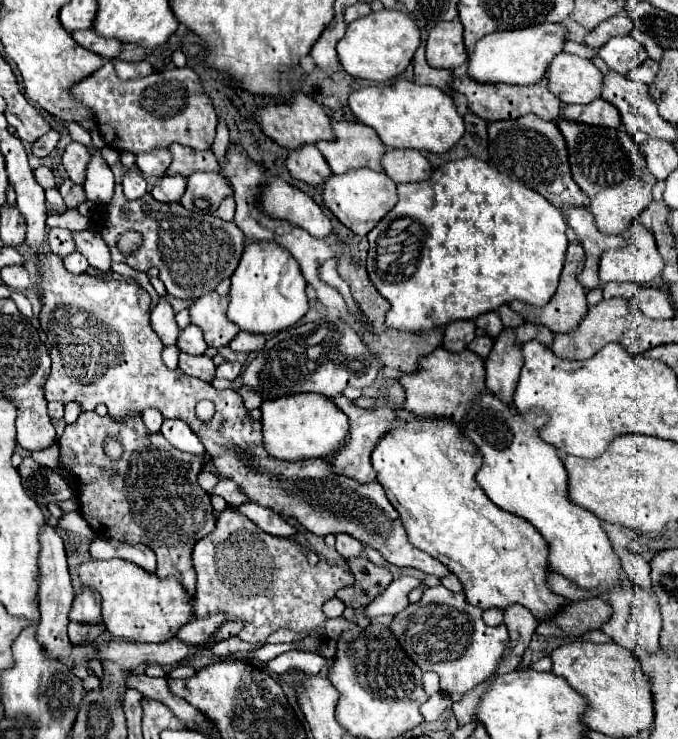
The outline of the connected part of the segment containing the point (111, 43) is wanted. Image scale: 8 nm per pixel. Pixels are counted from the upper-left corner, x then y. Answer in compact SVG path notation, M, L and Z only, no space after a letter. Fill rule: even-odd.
M85 29L85 31L73 31L71 33L79 45L83 45L85 49L115 61L119 57L119 53L123 51L123 43L119 39L105 39L101 35L97 35L93 29Z

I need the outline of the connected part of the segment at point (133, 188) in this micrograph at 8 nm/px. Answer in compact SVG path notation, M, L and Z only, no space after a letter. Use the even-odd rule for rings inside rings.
M127 173L123 177L123 193L127 199L139 199L143 197L145 191L145 179L141 173Z

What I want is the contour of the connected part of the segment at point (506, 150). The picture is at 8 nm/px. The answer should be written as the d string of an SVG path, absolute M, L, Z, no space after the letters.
M529 113L513 121L497 121L489 125L489 157L491 163L511 179L525 183L541 193L555 207L587 207L589 197L571 177L565 139L555 121L543 121Z

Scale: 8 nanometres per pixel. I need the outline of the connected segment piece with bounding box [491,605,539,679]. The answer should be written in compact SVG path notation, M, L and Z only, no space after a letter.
M513 605L513 607L505 609L505 625L507 625L507 631L509 631L509 645L507 645L503 659L501 659L497 671L491 679L495 679L497 675L517 671L521 655L527 649L537 623L539 621L521 605Z

